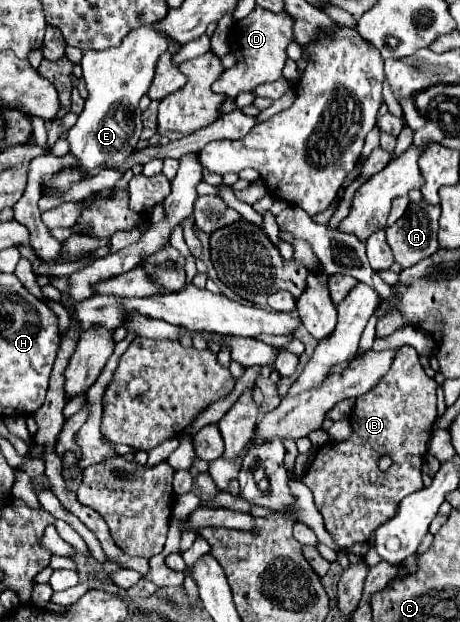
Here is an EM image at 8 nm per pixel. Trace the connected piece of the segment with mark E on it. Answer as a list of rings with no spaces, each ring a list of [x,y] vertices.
[[[141,27],[137,31],[131,31],[117,47],[109,47],[105,51],[83,51],[81,69],[89,97],[77,123],[67,133],[71,153],[79,157],[79,165],[55,173],[55,177],[51,179],[53,191],[49,195],[63,195],[71,189],[73,183],[79,183],[83,179],[79,167],[95,169],[103,163],[115,167],[135,151],[139,133],[143,129],[139,99],[149,91],[155,75],[155,65],[167,51],[169,41],[171,39],[163,37],[163,33],[151,27]]]

